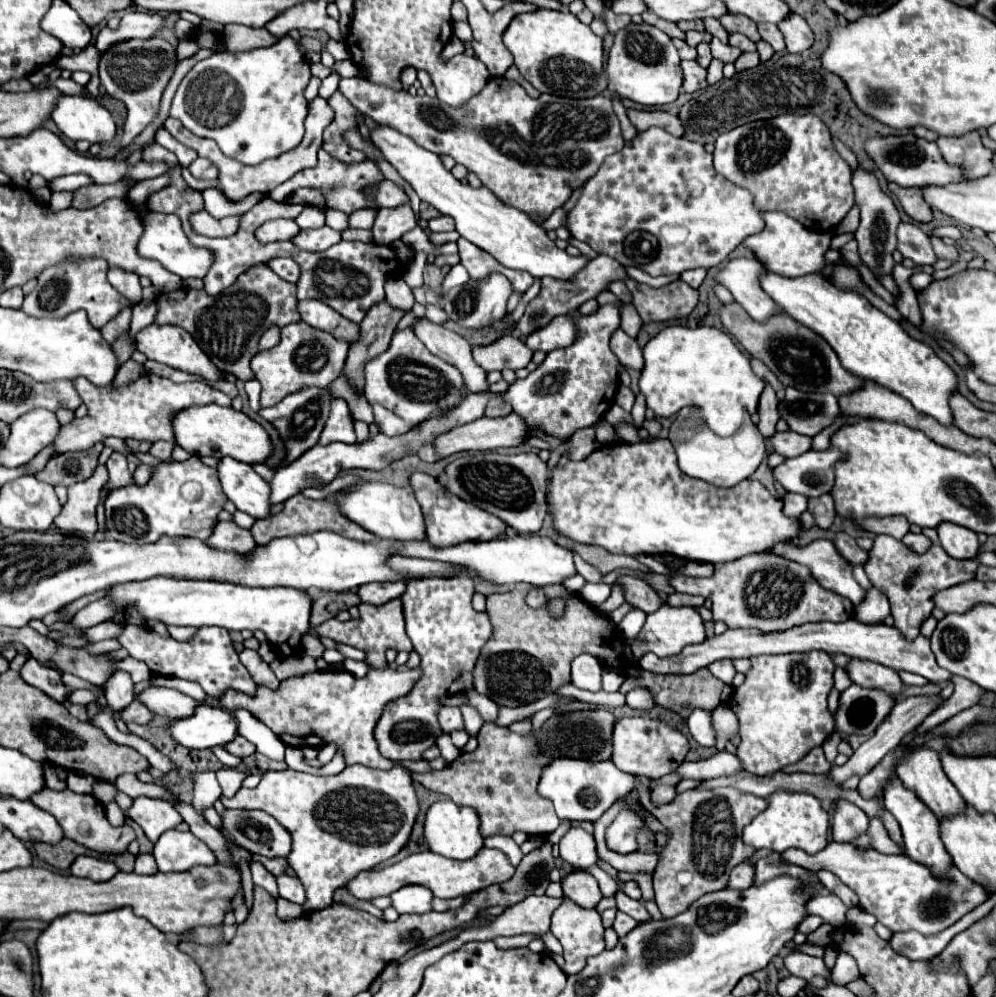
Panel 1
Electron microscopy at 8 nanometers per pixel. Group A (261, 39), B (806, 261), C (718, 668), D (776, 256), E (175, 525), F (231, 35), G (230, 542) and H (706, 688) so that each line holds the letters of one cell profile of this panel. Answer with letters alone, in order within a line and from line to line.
A F
B D
C
E
G
H

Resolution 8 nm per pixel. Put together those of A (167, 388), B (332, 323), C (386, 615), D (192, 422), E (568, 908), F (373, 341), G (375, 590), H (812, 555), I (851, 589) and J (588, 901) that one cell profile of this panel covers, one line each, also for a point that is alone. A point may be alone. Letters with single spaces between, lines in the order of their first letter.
A
B
C
D
E
F
G
H I
J

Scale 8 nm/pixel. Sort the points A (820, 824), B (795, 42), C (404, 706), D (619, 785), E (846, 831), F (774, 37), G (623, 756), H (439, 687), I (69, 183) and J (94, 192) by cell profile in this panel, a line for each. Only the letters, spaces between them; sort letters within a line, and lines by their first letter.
A
B
C H
D
E
F
G
I
J

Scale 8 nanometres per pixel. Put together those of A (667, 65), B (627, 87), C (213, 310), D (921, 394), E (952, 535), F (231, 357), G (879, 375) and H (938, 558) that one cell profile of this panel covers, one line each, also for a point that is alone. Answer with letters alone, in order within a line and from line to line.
A B
C F
D G
E
H

